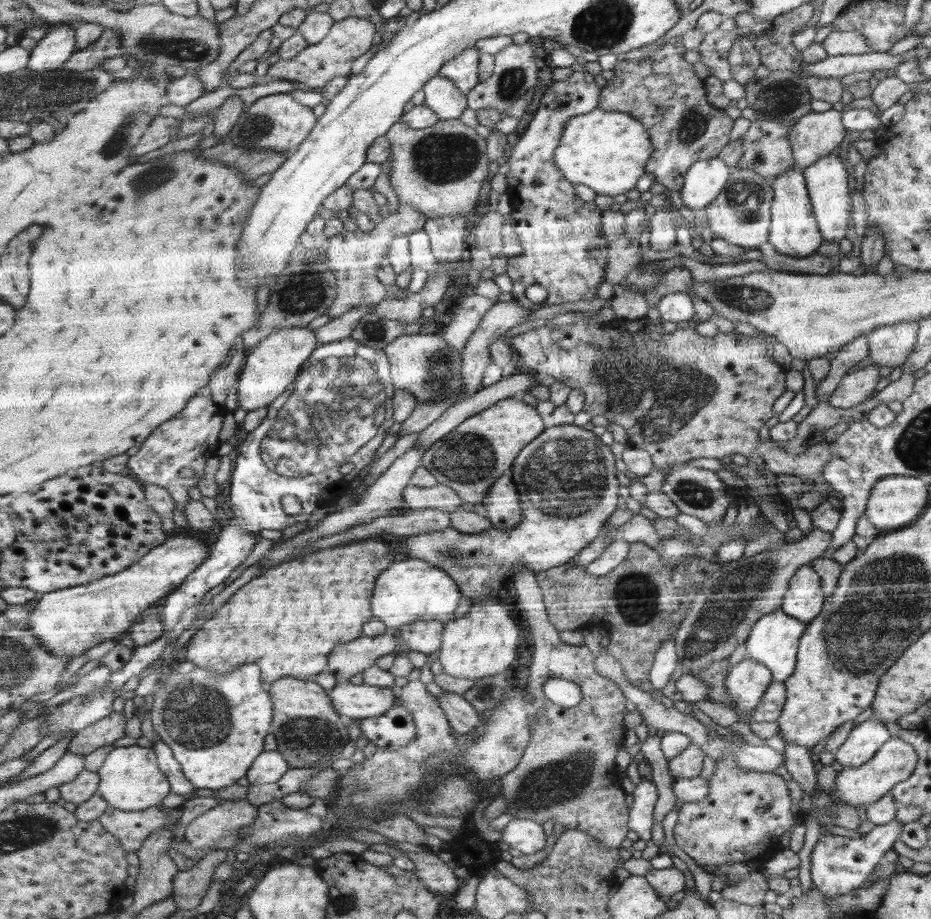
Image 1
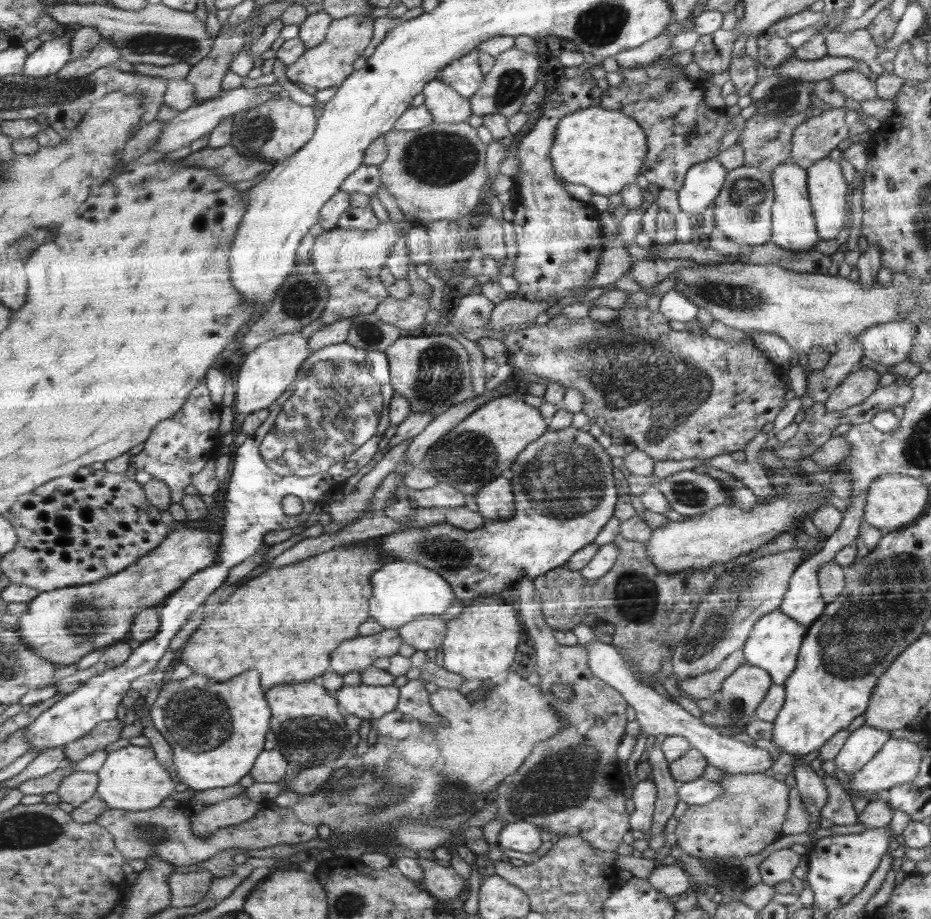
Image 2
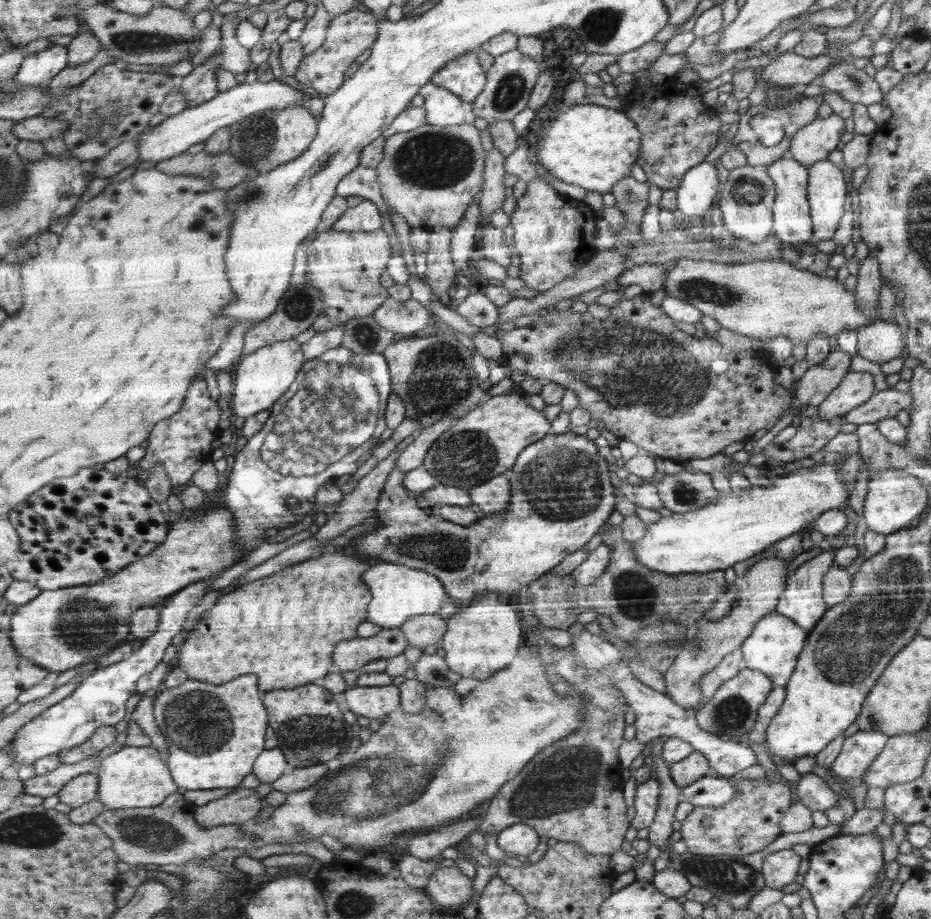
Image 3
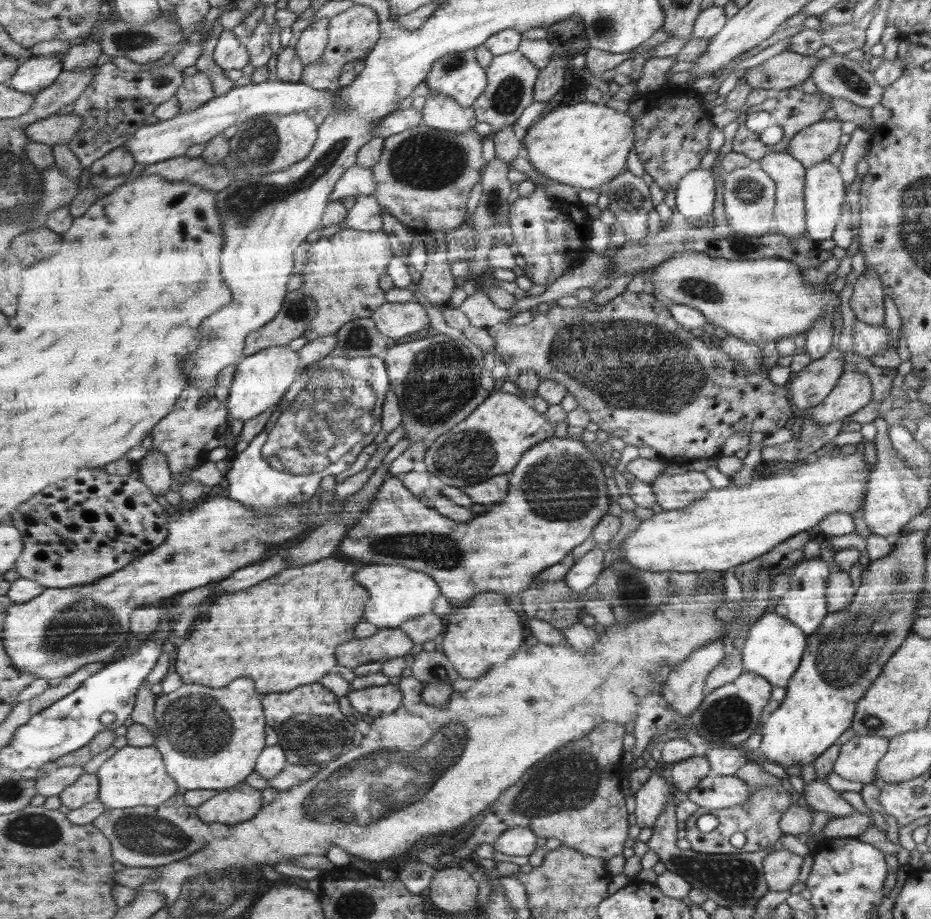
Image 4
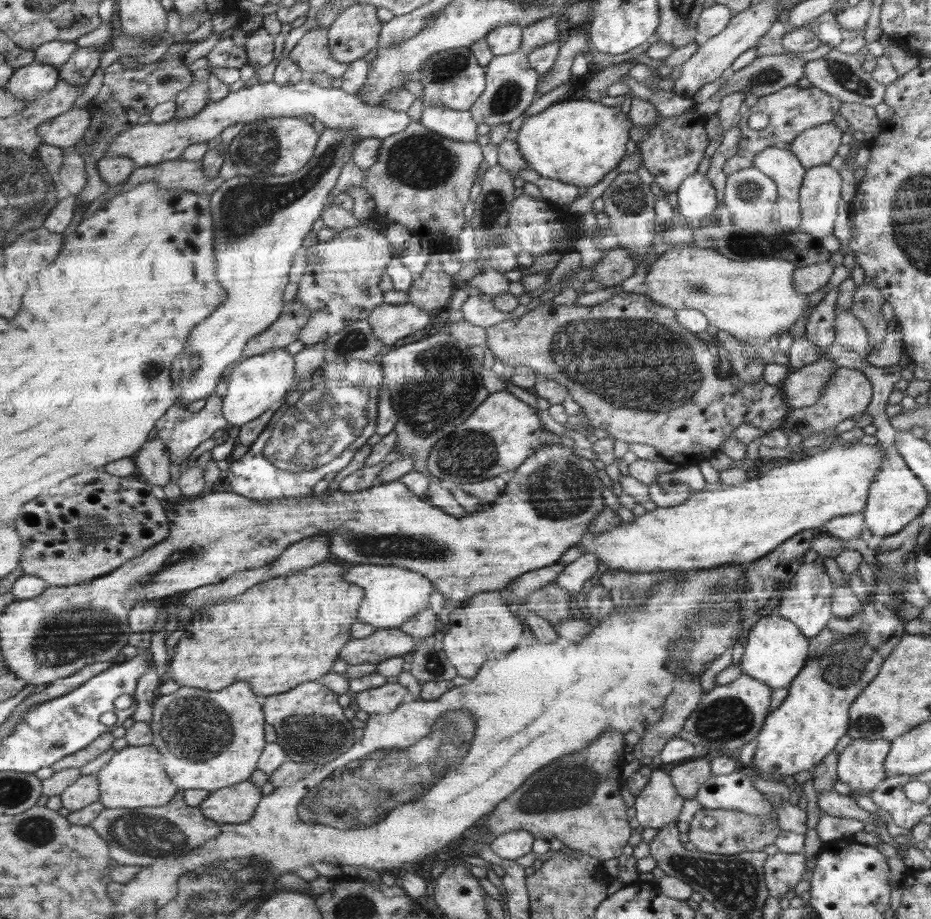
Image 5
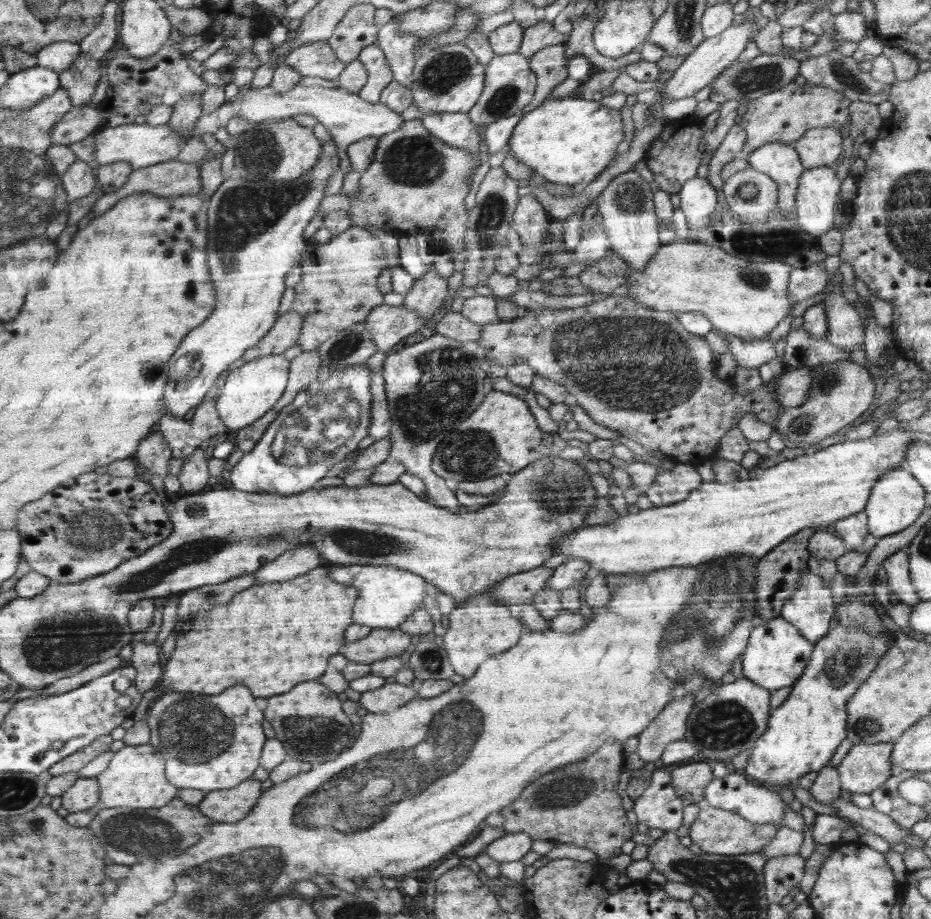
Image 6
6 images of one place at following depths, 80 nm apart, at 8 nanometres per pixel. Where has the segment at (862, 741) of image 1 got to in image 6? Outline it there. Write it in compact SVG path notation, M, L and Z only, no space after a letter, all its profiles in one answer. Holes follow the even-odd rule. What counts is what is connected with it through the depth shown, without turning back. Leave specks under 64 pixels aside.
M892 741L876 744L857 744L849 750L849 753L837 766L840 773L841 788L849 790L851 794L870 794L878 787L884 785L895 773L892 763L892 752L894 744Z

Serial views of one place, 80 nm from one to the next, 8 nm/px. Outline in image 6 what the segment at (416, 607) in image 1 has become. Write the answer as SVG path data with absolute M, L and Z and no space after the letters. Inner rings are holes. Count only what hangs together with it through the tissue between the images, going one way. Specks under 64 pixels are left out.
M360 564L334 566L332 572L334 580L340 584L350 584L358 588L358 608L354 608L354 622L373 629L400 628L401 624L418 609L426 596L426 579L418 573L408 572L406 569L390 565Z

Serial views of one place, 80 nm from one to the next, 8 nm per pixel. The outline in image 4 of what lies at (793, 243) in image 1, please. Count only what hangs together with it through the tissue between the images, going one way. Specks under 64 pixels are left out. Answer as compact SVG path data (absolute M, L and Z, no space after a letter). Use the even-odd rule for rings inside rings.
M769 152L759 160L760 166L776 183L775 208L773 210L773 231L790 238L800 238L807 235L805 210L805 171L808 170L796 157L788 152Z

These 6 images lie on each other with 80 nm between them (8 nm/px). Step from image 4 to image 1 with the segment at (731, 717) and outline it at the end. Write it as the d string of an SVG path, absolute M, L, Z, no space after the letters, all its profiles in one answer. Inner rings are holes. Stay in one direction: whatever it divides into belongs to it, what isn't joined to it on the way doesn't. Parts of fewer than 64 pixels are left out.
M744 659L735 664L725 680L725 687L731 700L730 708L735 709L742 720L750 716L748 708L754 708L760 704L764 692L772 683L773 673L765 664L757 660Z

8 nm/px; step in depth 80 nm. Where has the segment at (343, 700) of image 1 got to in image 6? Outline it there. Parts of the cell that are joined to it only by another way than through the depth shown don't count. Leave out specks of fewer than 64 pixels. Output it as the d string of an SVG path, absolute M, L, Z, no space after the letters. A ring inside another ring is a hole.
M394 682L373 691L361 693L359 704L372 713L388 713L417 697L416 694L412 685Z

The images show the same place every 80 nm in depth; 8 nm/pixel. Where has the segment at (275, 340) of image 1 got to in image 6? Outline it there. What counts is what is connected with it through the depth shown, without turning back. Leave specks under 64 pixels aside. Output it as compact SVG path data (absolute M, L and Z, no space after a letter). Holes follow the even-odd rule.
M282 354L245 361L243 366L231 370L226 376L224 386L220 388L221 395L217 401L217 410L225 426L232 432L242 431L271 411L284 394L288 368L288 359Z

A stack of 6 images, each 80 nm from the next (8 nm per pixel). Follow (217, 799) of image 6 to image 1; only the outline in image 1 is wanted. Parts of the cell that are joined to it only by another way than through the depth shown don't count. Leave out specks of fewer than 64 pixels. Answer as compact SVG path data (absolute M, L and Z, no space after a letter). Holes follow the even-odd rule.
M247 799L216 805L188 824L184 838L194 848L213 844L216 850L229 850L239 844L241 828L257 820L256 807Z

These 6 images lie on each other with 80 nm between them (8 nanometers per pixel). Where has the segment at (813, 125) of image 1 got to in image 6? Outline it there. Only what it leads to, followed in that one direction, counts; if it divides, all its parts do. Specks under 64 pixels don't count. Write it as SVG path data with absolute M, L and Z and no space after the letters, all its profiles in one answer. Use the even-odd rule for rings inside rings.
M832 127L807 130L793 143L806 169L832 166L842 152L842 134Z

